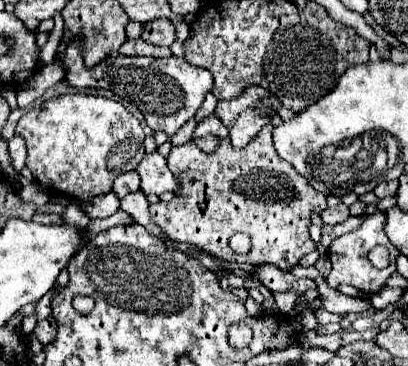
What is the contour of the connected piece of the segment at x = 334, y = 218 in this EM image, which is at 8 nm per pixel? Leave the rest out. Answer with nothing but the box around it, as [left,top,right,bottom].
[321,204,351,226]

